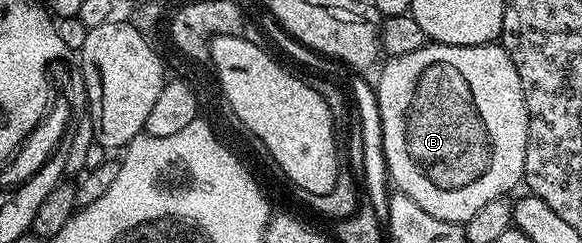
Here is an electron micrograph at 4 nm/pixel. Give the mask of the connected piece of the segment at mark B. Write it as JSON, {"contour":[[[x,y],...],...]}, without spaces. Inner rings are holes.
{"contour":[[[428,44],[417,52],[409,52],[405,56],[387,58],[382,63],[383,71],[379,74],[377,93],[380,106],[381,128],[384,130],[384,158],[387,161],[387,173],[398,193],[409,196],[413,204],[421,204],[429,216],[437,216],[437,220],[467,223],[489,200],[497,200],[510,195],[515,185],[523,182],[525,168],[525,148],[527,147],[527,105],[525,92],[521,88],[521,76],[517,76],[517,68],[513,68],[513,60],[500,44],[485,46],[440,46]]]}

